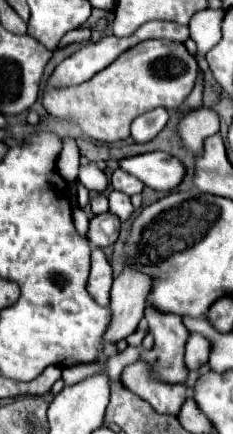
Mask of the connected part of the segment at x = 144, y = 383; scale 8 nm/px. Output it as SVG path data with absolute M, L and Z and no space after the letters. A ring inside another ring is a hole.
M134 362L124 368L122 382L128 390L132 390L142 400L150 402L150 406L158 414L174 414L178 416L184 400L186 400L186 386L182 384L166 384L150 378L150 370L144 362Z

